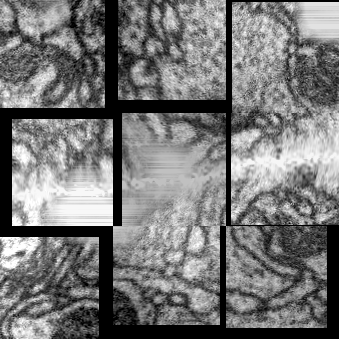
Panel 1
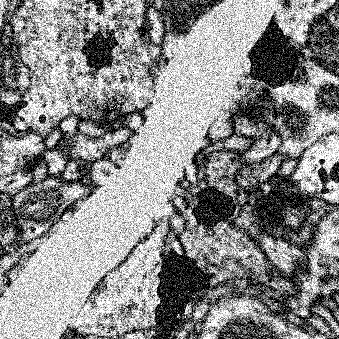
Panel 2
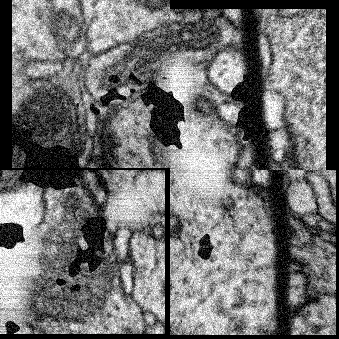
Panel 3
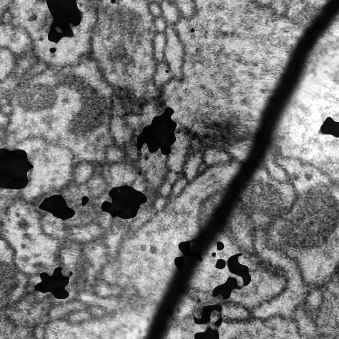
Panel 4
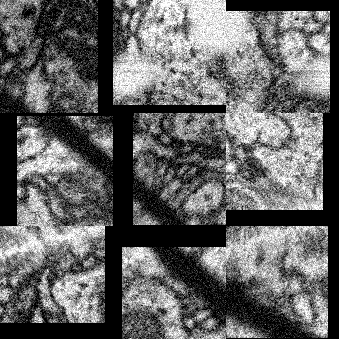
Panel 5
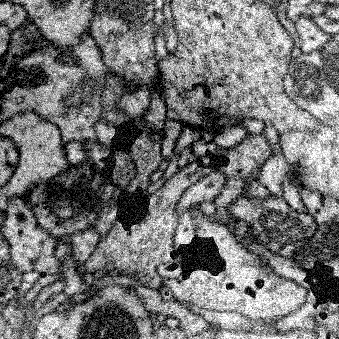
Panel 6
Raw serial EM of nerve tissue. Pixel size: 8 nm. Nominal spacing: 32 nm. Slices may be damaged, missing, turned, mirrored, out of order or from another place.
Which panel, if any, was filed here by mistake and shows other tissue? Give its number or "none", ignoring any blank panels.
3

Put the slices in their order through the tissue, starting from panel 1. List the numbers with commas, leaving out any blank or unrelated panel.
1, 4, 6, 2, 5

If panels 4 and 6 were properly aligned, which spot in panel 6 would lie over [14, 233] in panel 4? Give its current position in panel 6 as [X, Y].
[11, 227]

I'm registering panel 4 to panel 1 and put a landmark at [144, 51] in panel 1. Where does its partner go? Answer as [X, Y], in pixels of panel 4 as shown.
[153, 88]

